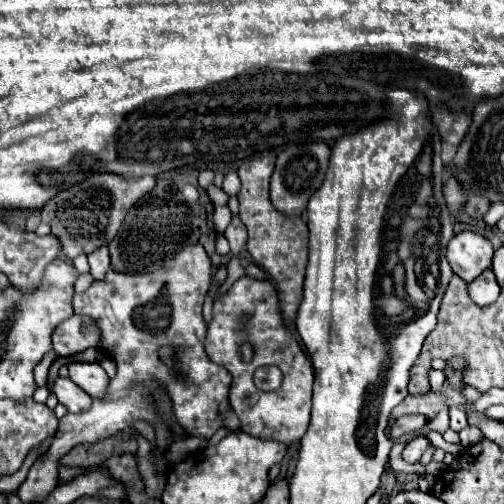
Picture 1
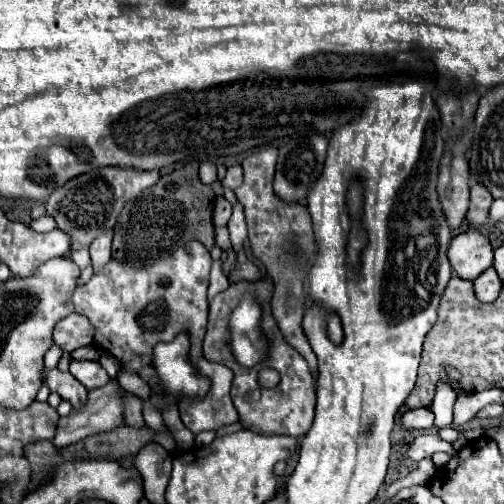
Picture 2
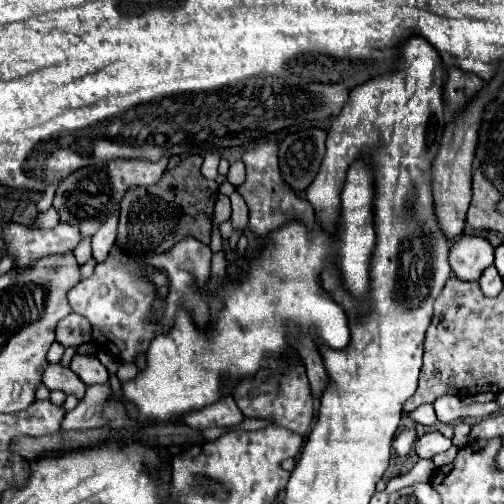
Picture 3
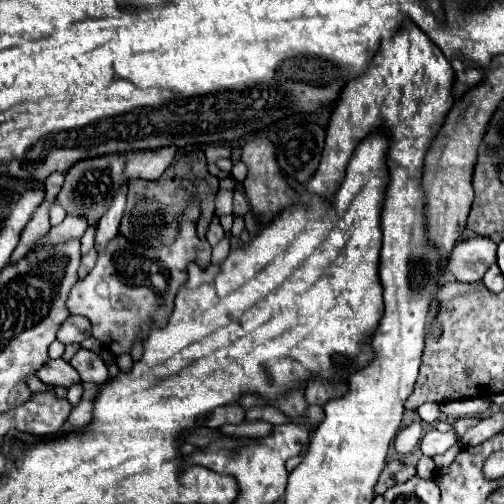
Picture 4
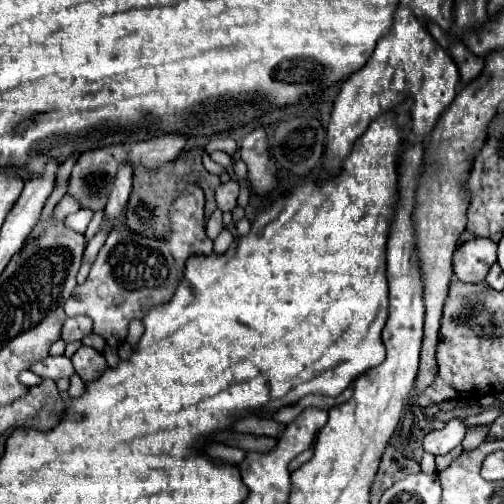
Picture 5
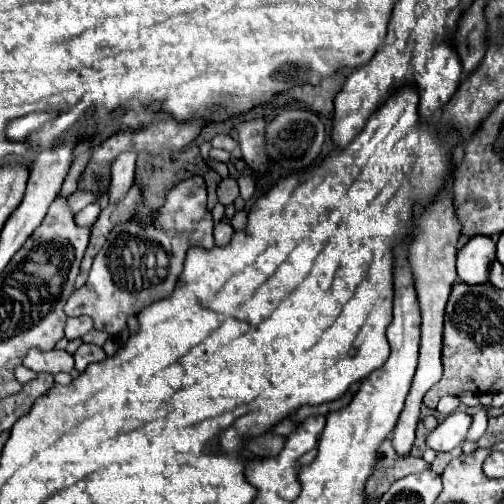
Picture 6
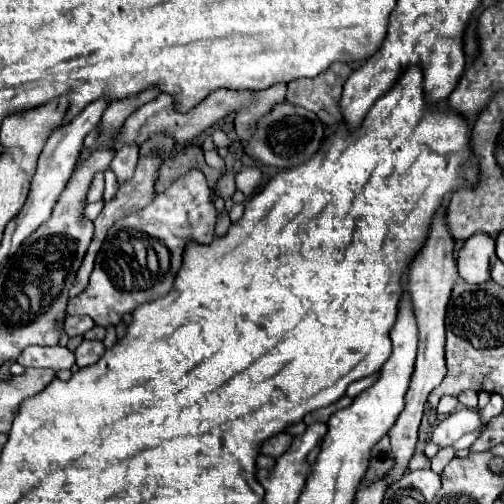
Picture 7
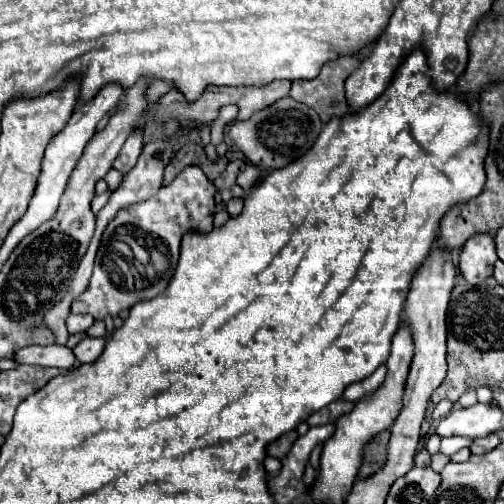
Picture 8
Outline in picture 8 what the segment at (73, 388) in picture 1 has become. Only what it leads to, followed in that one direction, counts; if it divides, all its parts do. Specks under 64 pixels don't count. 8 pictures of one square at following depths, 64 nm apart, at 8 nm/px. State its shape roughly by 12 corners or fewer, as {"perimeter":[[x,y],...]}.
{"perimeter":[[24,346],[16,362],[70,370],[74,352],[66,346]]}

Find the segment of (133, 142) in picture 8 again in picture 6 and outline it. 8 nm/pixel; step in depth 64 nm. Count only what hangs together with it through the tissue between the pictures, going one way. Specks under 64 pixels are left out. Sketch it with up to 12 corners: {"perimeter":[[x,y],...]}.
{"perimeter":[[136,152],[112,162],[110,202],[120,200],[136,178]]}

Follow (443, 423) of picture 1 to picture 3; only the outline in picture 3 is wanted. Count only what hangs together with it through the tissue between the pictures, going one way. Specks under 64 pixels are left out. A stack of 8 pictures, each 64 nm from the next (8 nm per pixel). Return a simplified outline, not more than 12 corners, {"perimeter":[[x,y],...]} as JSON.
{"perimeter":[[444,396],[434,402],[438,420],[454,424],[464,418],[486,418],[496,402],[462,404]]}

